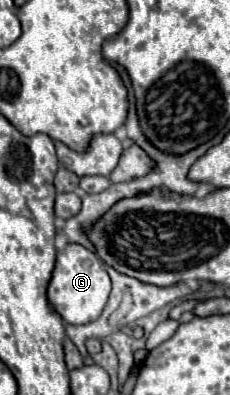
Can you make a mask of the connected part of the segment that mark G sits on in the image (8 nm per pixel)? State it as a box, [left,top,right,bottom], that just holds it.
[48,243,110,325]

